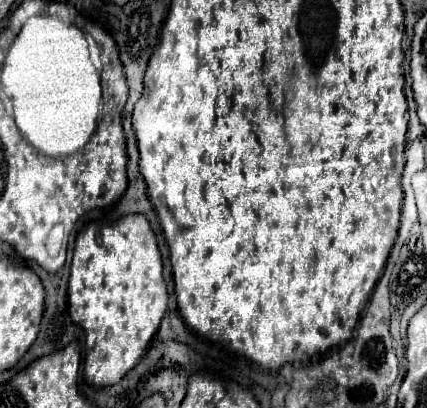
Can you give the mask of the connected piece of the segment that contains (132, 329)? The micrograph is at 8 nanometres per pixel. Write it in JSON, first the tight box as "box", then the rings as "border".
{"box":[69,215,165,387],"border":[[[125,215],[111,225],[91,221],[77,235],[69,277],[69,313],[85,329],[85,379],[95,387],[115,385],[145,353],[165,309],[161,253],[145,215]]]}

